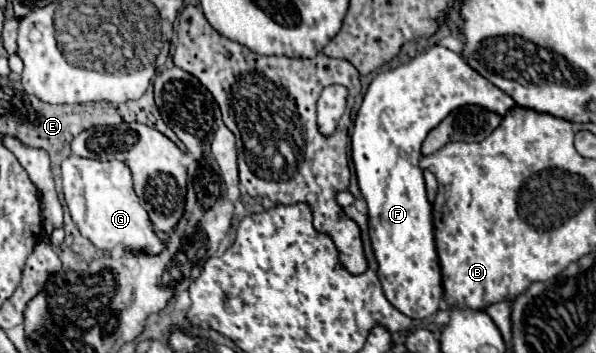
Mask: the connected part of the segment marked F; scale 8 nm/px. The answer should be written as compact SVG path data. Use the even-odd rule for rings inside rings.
M432 45L408 63L380 71L368 85L354 119L352 161L362 197L368 205L368 235L378 261L378 277L386 299L412 319L434 315L444 295L434 245L432 205L426 199L424 177L418 165L420 147L426 135L450 111L462 105L480 105L506 115L516 103L468 67L458 53L442 45Z

